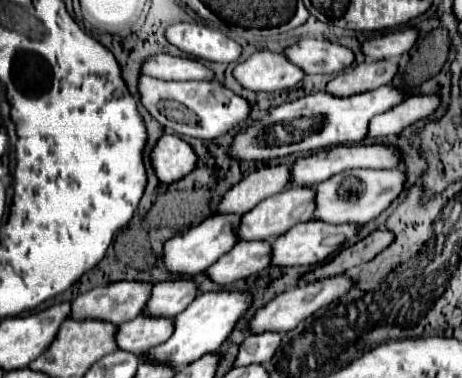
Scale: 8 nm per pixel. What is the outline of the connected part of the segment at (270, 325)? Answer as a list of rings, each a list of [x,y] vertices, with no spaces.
[[[334,276],[334,278],[324,278],[324,280],[318,280],[318,282],[310,282],[310,284],[300,284],[294,290],[284,292],[284,294],[276,296],[274,300],[270,300],[266,306],[258,308],[254,318],[248,322],[248,330],[250,330],[250,334],[264,334],[264,332],[286,334],[288,330],[298,326],[306,316],[314,314],[316,310],[320,310],[328,302],[334,302],[334,298],[346,294],[346,290],[350,290],[350,286],[352,286],[352,282],[350,282],[348,276]]]

